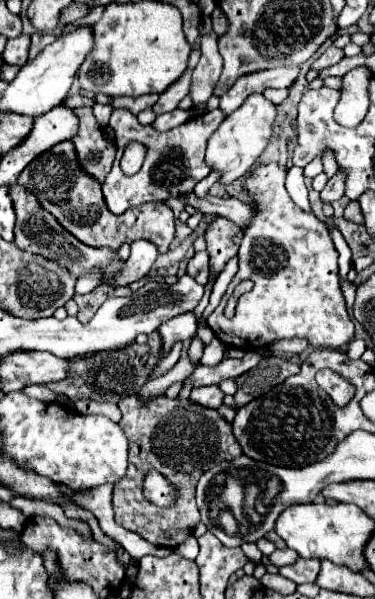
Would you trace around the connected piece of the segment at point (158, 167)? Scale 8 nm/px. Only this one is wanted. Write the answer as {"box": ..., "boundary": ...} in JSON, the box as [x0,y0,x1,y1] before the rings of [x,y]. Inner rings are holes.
{"box":[103,108,225,214],"boundary":[[[117,108],[109,120],[109,126],[117,134],[117,140],[115,140],[117,158],[113,162],[111,172],[107,174],[107,178],[103,182],[103,194],[105,194],[105,202],[107,202],[109,210],[113,214],[123,214],[123,210],[127,210],[131,206],[139,206],[143,202],[151,202],[151,200],[165,202],[173,196],[183,196],[183,194],[191,192],[193,186],[211,172],[211,168],[205,162],[205,144],[207,144],[209,136],[215,132],[215,128],[223,122],[223,118],[225,118],[223,110],[215,108],[211,112],[189,118],[185,124],[181,124],[177,128],[171,128],[167,132],[157,132],[149,126],[139,124],[137,116],[131,114],[127,108]],[[131,140],[143,142],[147,146],[147,156],[145,156],[143,168],[137,174],[125,176],[119,168],[119,160],[121,160],[125,144]]]}

